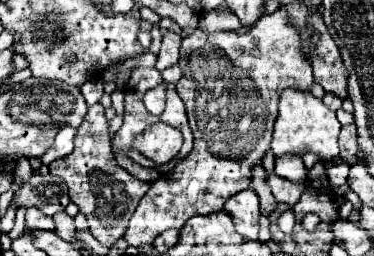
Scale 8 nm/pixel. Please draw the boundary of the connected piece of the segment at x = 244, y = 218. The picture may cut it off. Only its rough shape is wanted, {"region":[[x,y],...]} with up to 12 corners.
{"region":[[241,190],[223,208],[235,230],[257,240],[259,202]]}

